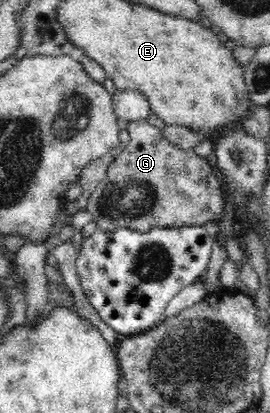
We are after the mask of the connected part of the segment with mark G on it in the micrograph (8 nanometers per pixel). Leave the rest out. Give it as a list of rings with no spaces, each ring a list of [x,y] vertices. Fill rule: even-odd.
[[[147,120],[128,124],[128,146],[108,166],[104,178],[90,198],[87,211],[98,228],[115,231],[131,228],[148,232],[154,227],[182,228],[216,221],[223,216],[226,193],[219,172],[194,150],[184,150],[170,143],[162,130]]]

